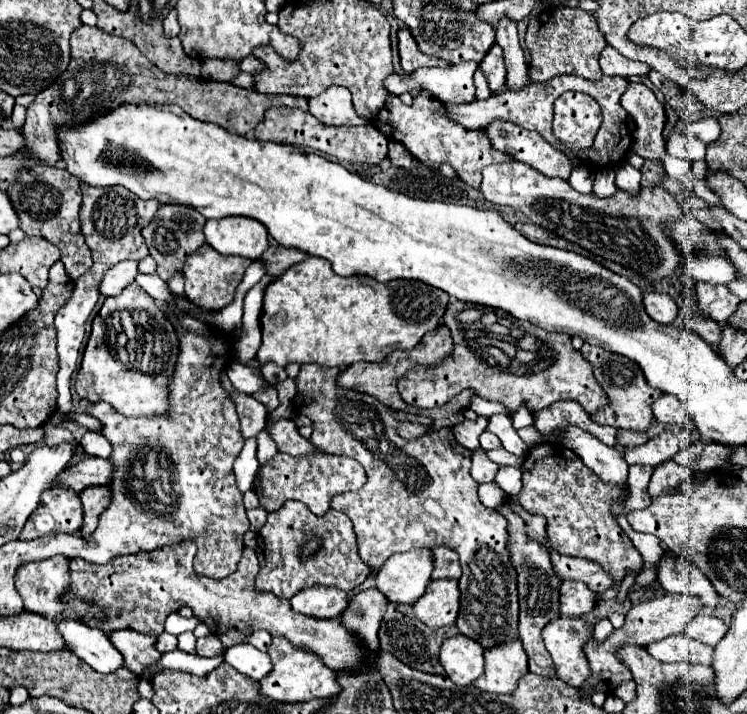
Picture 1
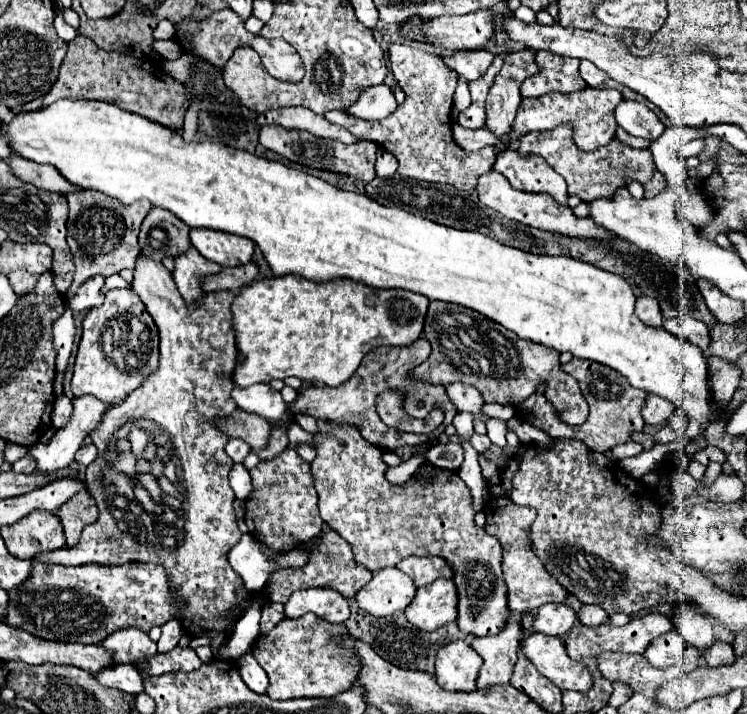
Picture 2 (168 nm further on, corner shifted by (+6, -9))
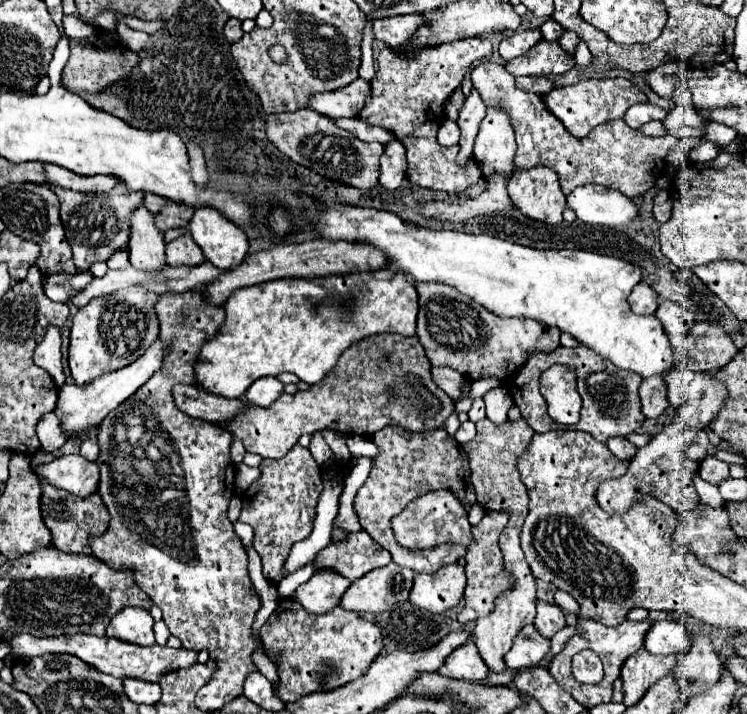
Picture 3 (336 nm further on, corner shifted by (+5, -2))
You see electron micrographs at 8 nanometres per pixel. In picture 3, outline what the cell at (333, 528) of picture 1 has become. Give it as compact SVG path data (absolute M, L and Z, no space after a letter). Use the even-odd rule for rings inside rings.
M367 531L349 533L339 543L329 543L315 559L315 571L331 569L349 581L361 579L365 573L385 567L391 563L389 551L385 551L381 545L377 545Z

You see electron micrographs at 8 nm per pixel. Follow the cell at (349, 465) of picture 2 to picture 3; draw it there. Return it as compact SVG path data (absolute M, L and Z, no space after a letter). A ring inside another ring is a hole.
M445 489L429 491L413 499L399 515L391 519L391 527L397 543L407 549L433 549L441 543L457 543L469 549L469 545L475 543L471 535L471 525L467 521L465 505L451 491Z

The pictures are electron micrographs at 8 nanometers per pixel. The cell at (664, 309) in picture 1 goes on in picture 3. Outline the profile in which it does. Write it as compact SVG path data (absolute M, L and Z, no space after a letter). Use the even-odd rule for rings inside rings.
M639 283L629 295L629 305L635 315L653 315L659 307L659 295L649 285Z

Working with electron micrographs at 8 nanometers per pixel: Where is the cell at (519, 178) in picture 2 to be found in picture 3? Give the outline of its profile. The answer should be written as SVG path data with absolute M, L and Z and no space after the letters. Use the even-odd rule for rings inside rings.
M549 167L515 169L507 179L507 191L523 215L545 221L547 225L561 223L567 201L559 185L559 175Z

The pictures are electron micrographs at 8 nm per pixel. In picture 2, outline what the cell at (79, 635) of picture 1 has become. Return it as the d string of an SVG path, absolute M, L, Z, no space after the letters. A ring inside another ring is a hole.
M120 664L120 666L110 666L110 668L104 668L100 674L94 674L96 680L104 686L110 686L110 688L116 688L116 690L122 690L126 694L132 694L132 696L138 696L144 692L144 682L142 682L142 676L140 672L130 666L130 664Z

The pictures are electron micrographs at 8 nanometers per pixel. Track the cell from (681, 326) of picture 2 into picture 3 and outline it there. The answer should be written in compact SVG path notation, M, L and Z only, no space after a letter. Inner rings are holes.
M663 301L655 315L663 323L665 333L675 348L681 344L687 331L695 325L693 313L683 309L683 307L677 307L677 303L673 303L673 301Z

